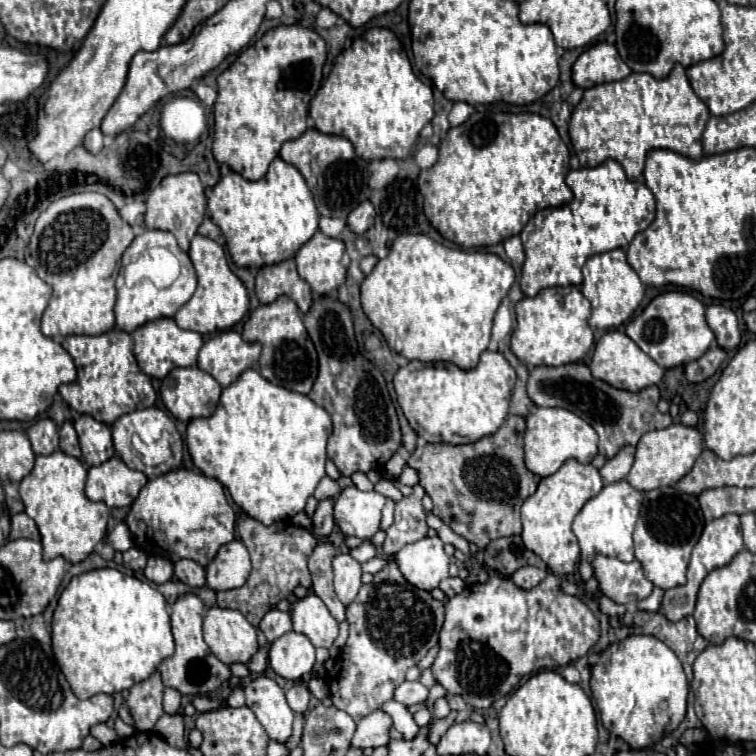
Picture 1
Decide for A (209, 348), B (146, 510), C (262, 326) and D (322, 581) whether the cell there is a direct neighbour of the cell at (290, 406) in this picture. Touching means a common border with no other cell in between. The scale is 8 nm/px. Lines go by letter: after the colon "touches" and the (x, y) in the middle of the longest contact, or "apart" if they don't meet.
A: touches (239, 375)
B: touches (211, 477)
C: touches (279, 385)
D: apart

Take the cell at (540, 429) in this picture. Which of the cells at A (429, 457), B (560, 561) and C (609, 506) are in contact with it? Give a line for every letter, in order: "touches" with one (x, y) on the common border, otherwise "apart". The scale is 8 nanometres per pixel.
A: touches (523, 452)
B: touches (564, 463)
C: apart

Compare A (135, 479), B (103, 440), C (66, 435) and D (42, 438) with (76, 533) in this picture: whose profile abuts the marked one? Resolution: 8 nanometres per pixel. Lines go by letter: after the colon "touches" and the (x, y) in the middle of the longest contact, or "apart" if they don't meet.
A: touches (92, 499)
B: touches (84, 462)
C: touches (69, 454)
D: touches (48, 453)

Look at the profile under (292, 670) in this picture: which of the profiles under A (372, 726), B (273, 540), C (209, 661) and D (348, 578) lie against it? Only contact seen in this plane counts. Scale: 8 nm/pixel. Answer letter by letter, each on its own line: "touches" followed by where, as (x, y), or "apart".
A: apart
B: apart
C: apart
D: apart

